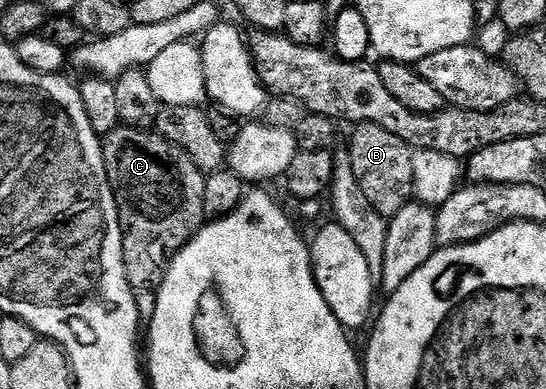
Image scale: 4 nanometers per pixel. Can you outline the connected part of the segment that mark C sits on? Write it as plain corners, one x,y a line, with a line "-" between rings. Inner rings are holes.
117,127
103,137
104,165
112,193
120,215
122,250
126,278
133,289
155,289
164,280
172,259
188,245
192,237
204,227
204,199
206,198
206,176
194,166
190,154
162,138
155,130

